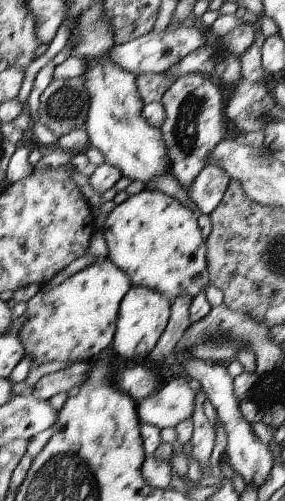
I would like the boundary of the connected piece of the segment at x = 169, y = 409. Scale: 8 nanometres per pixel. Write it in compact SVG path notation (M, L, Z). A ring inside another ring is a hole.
M184 379L164 381L154 393L136 403L136 415L142 425L154 425L162 429L174 429L180 421L190 419L194 413L196 393L184 383Z

